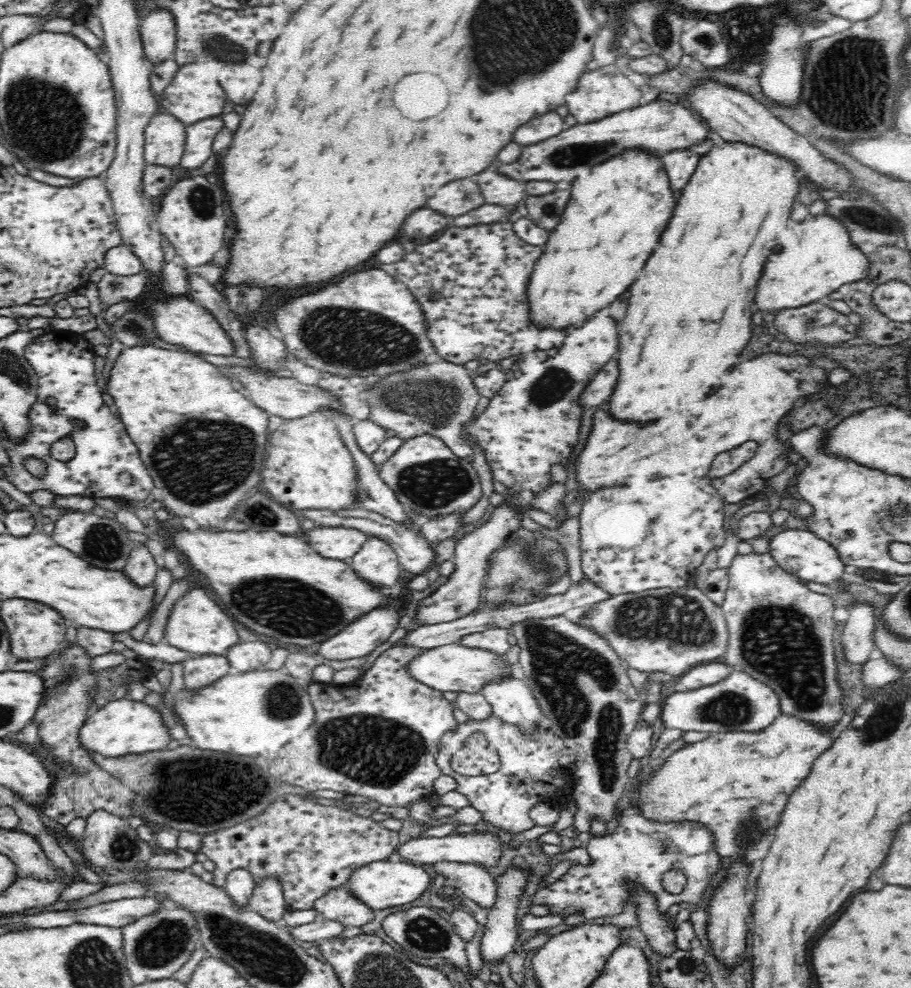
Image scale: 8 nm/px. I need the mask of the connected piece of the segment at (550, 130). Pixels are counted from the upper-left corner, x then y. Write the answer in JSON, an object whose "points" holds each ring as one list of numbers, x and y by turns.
{"points":[[546,112,540,116,527,120,524,124,517,126,518,132,514,132,514,142,522,146,530,146,550,136,556,136,564,130,562,116,556,112]]}

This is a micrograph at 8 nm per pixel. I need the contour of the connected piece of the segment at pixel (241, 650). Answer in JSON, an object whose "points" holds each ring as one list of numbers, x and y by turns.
{"points":[[256,640,241,642,228,649,227,659,233,672,250,672,268,664,272,649,272,646]]}

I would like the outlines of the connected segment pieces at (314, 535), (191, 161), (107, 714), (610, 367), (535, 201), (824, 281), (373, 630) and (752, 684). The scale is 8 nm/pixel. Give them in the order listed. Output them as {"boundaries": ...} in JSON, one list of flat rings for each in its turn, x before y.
{"boundaries":[[[334,526,316,527,304,533,307,543,325,558,345,560,357,554,369,539,358,528]],[[220,115,185,125,185,150,181,156,182,168,200,168,214,155,215,136,224,128]],[[128,697,111,699,103,707,93,711,86,718,80,736,88,752,100,753,107,757,159,751,177,743,170,733,170,728,166,726,161,711]],[[616,358,609,360,597,374,598,376,593,377,590,386,586,388,585,394,582,396,582,404,585,404,586,408,610,400,616,384,620,380,618,360]],[[552,192,552,194,542,196,526,196,525,202,527,217,538,224,544,230,554,230,554,226,558,226,562,212,566,208,570,194,568,192]],[[825,212,818,216,812,216,809,213,800,222,790,221,786,232,782,232,778,244,780,246,776,252,784,252,784,254,772,252,768,256,762,278,756,288,756,300,758,300,758,306,764,310,764,314,772,314,774,310,777,312,825,301,829,294,836,292,840,287,864,280,870,274,870,257,854,244,850,229,834,213]],[[394,605,376,608,355,620,343,632,321,642,316,654,336,662,367,656,397,630,400,616,400,610]],[[744,671,732,672,722,682,702,686,690,692,674,692,665,698,661,718,666,728,682,731,734,732,757,731,770,726,780,715,781,704,777,692,770,685,756,680]]]}

